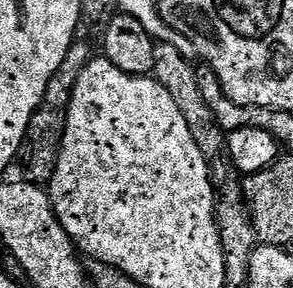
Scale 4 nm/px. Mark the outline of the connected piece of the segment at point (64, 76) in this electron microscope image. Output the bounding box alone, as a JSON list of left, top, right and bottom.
[17,42,92,186]

